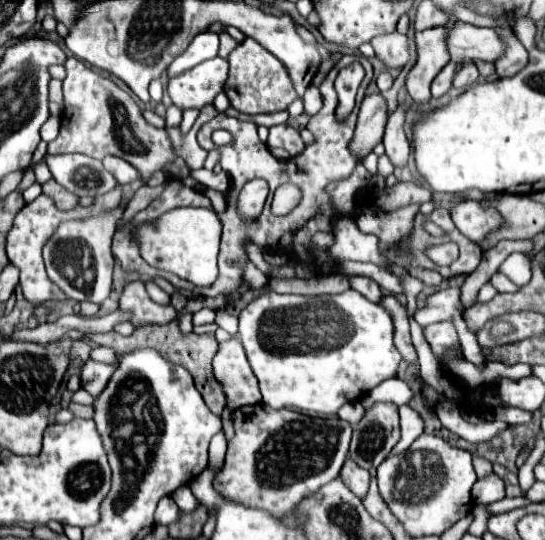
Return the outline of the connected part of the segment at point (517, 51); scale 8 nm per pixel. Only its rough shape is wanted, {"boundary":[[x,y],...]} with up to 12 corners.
{"boundary":[[508,25],[494,27],[504,53],[494,61],[500,77],[516,75],[528,63],[528,51]]}

